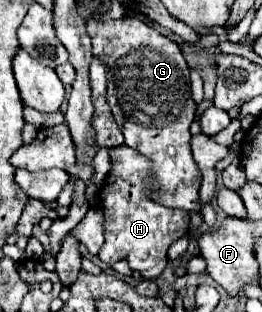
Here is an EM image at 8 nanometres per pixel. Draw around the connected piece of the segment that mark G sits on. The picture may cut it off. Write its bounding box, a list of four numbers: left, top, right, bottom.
[86,17,200,211]

